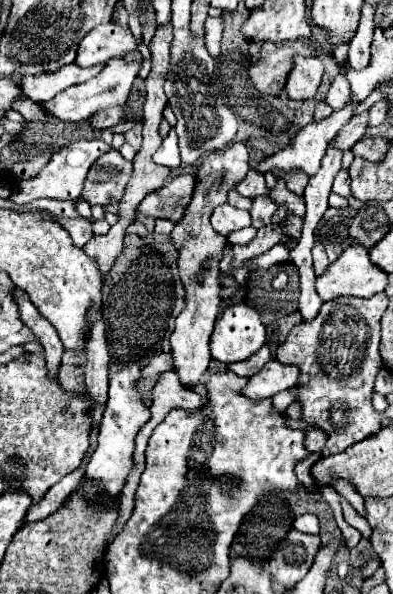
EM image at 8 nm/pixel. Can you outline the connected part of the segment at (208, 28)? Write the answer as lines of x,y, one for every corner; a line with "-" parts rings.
223,16
205,20
205,42
207,42
207,48
209,48
211,56
219,56
219,40
221,40
223,26
225,26

